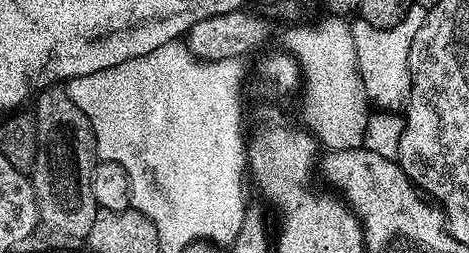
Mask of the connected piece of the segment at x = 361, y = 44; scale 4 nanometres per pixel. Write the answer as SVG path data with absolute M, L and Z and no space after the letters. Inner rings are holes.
M358 18L350 23L364 92L368 101L384 113L398 113L407 103L411 89L411 75L407 69L409 46L422 25L423 20L419 18L408 18L392 28L378 28Z

